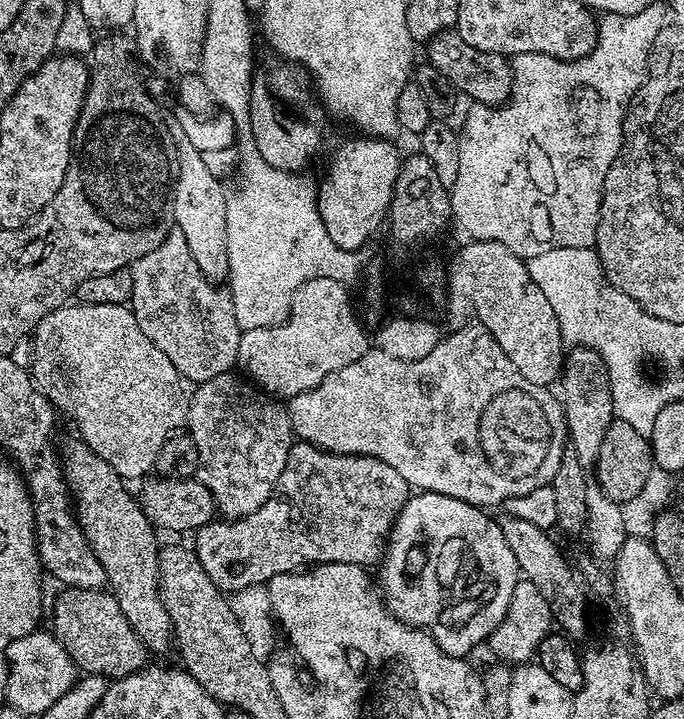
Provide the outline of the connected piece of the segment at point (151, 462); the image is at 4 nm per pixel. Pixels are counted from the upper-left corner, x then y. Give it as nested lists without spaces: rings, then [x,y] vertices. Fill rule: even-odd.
[[[65,303],[63,306],[55,308],[53,312],[48,312],[38,321],[36,330],[30,337],[30,343],[32,345],[30,375],[32,381],[36,383],[36,389],[56,407],[57,413],[64,415],[65,412],[76,423],[76,428],[80,431],[77,432],[79,439],[88,444],[90,450],[94,450],[94,454],[98,454],[98,458],[106,461],[119,476],[124,477],[125,481],[133,482],[132,480],[138,479],[139,476],[147,477],[149,475],[147,472],[151,473],[155,469],[158,450],[162,450],[162,442],[166,442],[172,435],[179,433],[185,427],[190,396],[187,391],[184,393],[186,384],[174,366],[174,362],[170,362],[170,358],[166,358],[166,354],[162,354],[162,350],[158,350],[158,346],[154,346],[154,342],[150,342],[150,338],[146,338],[146,334],[142,334],[142,326],[138,326],[131,307],[128,304]]]

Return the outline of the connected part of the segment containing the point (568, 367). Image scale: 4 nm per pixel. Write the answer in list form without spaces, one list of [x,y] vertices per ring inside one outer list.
[[[573,347],[563,359],[561,384],[560,400],[564,406],[564,417],[567,419],[572,454],[578,458],[584,471],[593,471],[598,451],[606,438],[606,431],[615,419],[612,387],[605,360],[592,348]]]

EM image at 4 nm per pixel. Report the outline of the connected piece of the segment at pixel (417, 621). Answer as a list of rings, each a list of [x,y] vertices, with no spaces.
[[[417,491],[409,495],[402,506],[396,524],[386,541],[386,551],[379,561],[380,584],[378,592],[384,607],[403,624],[429,632],[446,654],[467,657],[476,647],[483,645],[502,622],[510,606],[510,594],[520,579],[520,567],[502,538],[499,523],[487,516],[483,507],[467,504],[437,492]]]

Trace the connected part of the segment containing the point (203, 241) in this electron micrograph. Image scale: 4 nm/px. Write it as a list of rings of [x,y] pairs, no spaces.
[[[187,142],[181,143],[180,164],[174,168],[174,195],[170,200],[170,212],[175,227],[186,238],[198,270],[213,282],[220,282],[228,274],[226,254],[226,188],[220,185],[221,177],[212,172],[205,153],[199,152]]]

